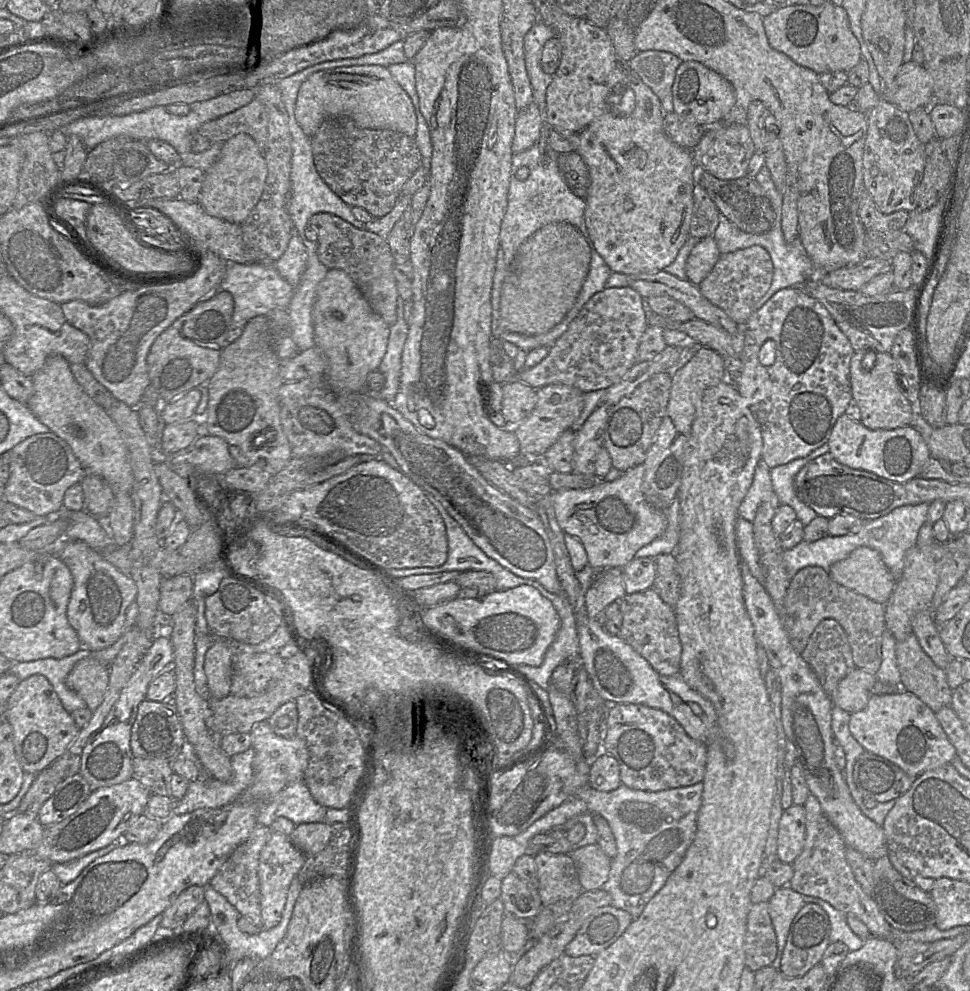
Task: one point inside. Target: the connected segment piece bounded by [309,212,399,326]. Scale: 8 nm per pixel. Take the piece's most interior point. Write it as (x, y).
(366, 257)

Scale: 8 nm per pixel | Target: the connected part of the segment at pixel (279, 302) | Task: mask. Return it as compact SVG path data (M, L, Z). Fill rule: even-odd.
M226 262L226 276L220 284L220 290L229 292L234 299L232 326L244 328L256 316L266 316L276 309L289 309L294 287L277 271L272 262L254 262L240 264Z

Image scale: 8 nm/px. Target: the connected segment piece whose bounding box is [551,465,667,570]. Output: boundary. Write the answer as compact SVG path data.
M638 465L621 473L611 482L600 481L597 485L586 489L567 489L551 493L555 516L561 530L581 542L587 554L588 565L593 569L623 568L640 548L664 533L667 526L664 512L649 505L642 494L643 473L643 465Z

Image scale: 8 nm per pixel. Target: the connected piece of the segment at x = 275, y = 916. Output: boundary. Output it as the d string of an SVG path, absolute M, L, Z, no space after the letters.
M272 831L260 853L258 864L260 906L265 929L271 929L280 922L291 881L297 876L305 861L306 856L291 842L289 835Z

